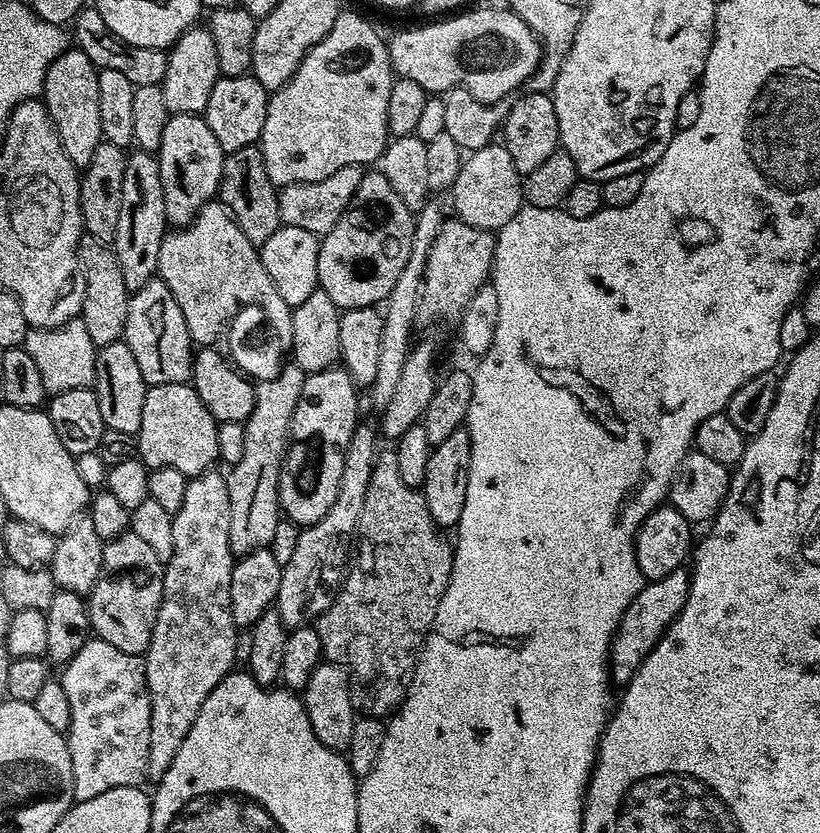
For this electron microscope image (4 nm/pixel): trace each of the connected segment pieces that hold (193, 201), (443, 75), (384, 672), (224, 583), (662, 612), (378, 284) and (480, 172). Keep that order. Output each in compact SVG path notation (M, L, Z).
M169 115L166 130L162 130L162 146L158 153L169 225L190 224L200 213L200 208L219 193L225 155L203 115Z
M504 8L464 10L398 33L387 41L393 73L418 82L429 94L461 87L474 94L480 104L501 103L535 77L542 55L540 40L530 26L516 12Z
M381 451L376 457L376 464L372 467L370 486L366 490L366 503L362 505L362 514L360 515L360 526L358 529L360 557L357 560L355 557L350 571L344 577L344 583L340 585L340 590L337 592L334 602L321 614L319 620L315 621L314 624L316 633L322 638L324 660L338 664L341 668L345 668L348 671L348 679L352 690L352 706L360 716L387 717L389 714L395 713L396 709L404 701L405 694L408 693L408 687L416 669L416 658L420 651L422 634L427 633L438 614L438 602L442 602L442 594L450 582L450 574L452 573L452 554L454 548L450 543L449 537L447 540L443 535L447 536L442 531L440 525L434 522L434 518L428 509L428 499L425 498L423 491L420 488L406 486L406 482L402 482L402 474L398 471L398 458L395 451Z
M209 470L193 476L185 486L182 506L172 514L174 522L174 550L164 564L162 602L154 622L154 634L148 651L143 653L146 666L146 686L150 698L150 754L148 776L159 778L170 770L174 754L182 747L202 702L210 698L210 690L222 682L237 667L236 635L238 629L230 614L230 574L234 557L230 550L230 494L225 473Z
M680 567L665 578L645 583L643 590L630 602L630 606L619 620L619 630L612 639L612 650L609 653L610 676L617 685L624 686L632 680L638 666L649 656L674 618L681 613L689 594L690 584L689 571L685 567Z
M379 170L365 171L362 182L358 182L355 204L338 218L338 222L329 232L323 233L318 250L318 286L330 294L330 298L341 310L349 308L376 308L387 300L390 290L394 290L394 282L398 282L398 274L402 274L402 266L410 258L412 239L416 222L414 214L398 198L394 186L386 182Z
M493 142L481 150L469 153L461 161L450 195L454 200L455 215L460 220L476 229L497 232L524 206L523 176L514 166L510 152L503 143Z

